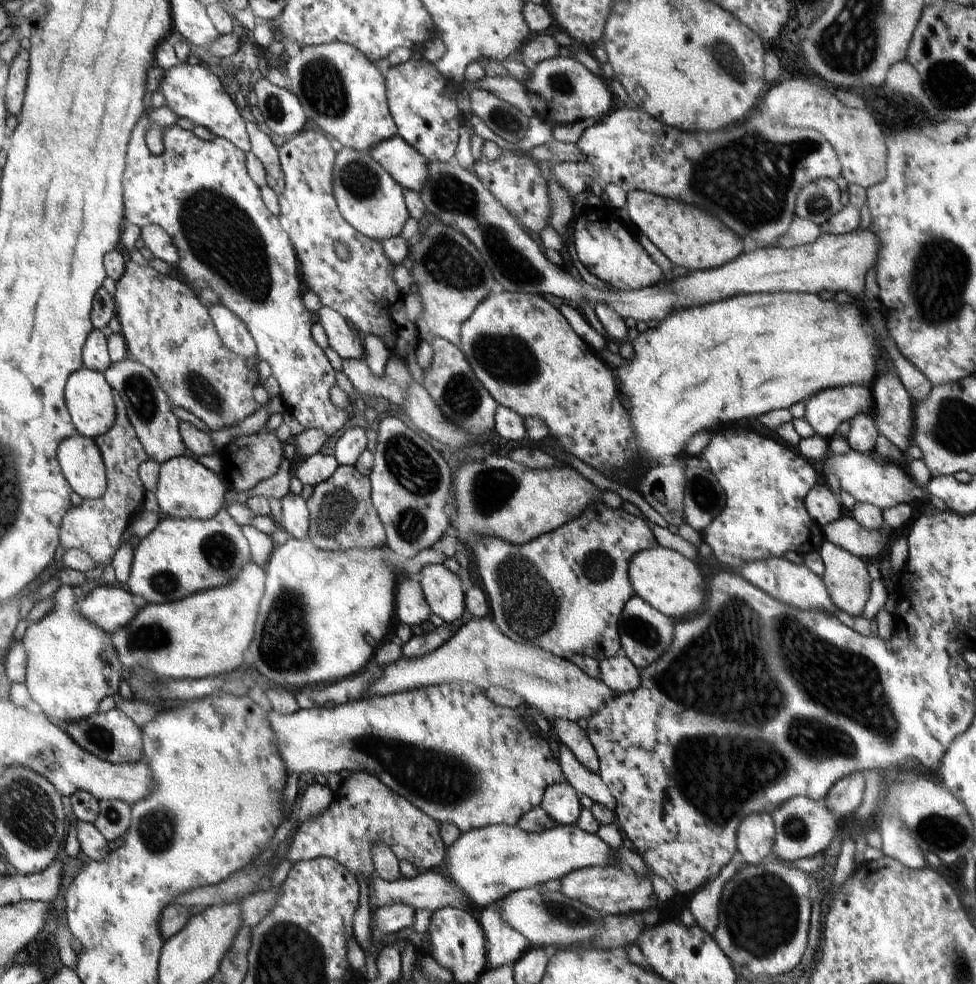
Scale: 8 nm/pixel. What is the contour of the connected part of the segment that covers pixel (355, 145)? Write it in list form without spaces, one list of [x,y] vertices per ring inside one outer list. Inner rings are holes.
[[[332,41],[331,43],[324,43],[321,45],[312,45],[305,46],[300,49],[300,54],[294,57],[290,57],[286,62],[286,70],[287,70],[287,78],[289,83],[289,91],[294,93],[298,100],[301,102],[302,108],[304,109],[305,115],[310,120],[314,120],[316,122],[316,126],[318,128],[322,128],[326,134],[330,134],[330,136],[334,136],[334,138],[343,146],[351,148],[352,150],[362,151],[366,153],[369,148],[372,148],[375,144],[379,142],[388,140],[397,134],[397,126],[394,124],[392,120],[386,96],[386,87],[385,87],[385,78],[382,77],[382,73],[380,73],[378,67],[375,63],[373,63],[369,58],[366,58],[365,54],[362,54],[360,50],[354,48],[351,44]]]

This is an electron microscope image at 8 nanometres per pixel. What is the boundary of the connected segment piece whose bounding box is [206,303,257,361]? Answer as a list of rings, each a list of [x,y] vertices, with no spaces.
[[[212,303],[206,308],[211,316],[218,336],[221,338],[222,344],[231,353],[237,354],[245,361],[250,356],[257,355],[257,346],[253,336],[238,316],[231,313],[223,304]]]

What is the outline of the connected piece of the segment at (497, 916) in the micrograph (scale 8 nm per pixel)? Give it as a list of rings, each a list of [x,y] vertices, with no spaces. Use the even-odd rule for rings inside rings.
[[[499,902],[483,908],[479,920],[487,940],[488,968],[513,965],[528,949],[531,942],[520,934],[499,911]]]

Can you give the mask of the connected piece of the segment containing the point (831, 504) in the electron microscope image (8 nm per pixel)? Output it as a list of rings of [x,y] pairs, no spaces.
[[[815,484],[805,496],[808,514],[820,527],[836,522],[842,516],[841,502],[824,484]]]

